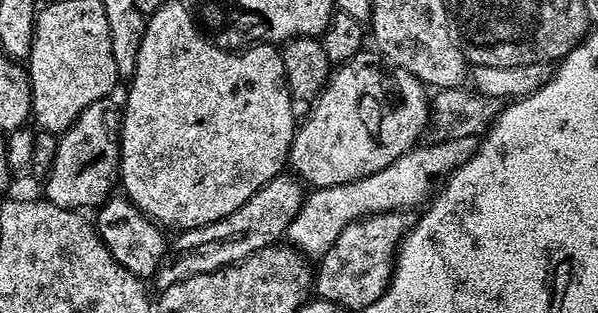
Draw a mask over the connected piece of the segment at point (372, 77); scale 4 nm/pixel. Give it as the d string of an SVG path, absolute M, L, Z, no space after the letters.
M363 50L359 54L355 54L355 58L351 58L347 63L340 65L340 67L330 75L328 84L322 88L320 96L313 101L311 107L308 109L308 112L310 111L309 117L307 117L302 124L300 121L299 127L294 131L293 145L289 147L288 167L292 169L310 189L316 190L318 188L339 186L340 184L350 184L352 180L362 180L371 174L375 174L379 170L383 170L387 166L391 166L391 162L395 162L403 154L411 151L412 148L418 147L419 141L422 139L422 137L420 138L421 131L424 130L425 124L427 128L427 125L430 123L431 100L428 95L425 97L424 91L426 92L426 89L420 80L415 79L410 72L404 72L402 68L387 66L386 61L382 59L376 51Z

